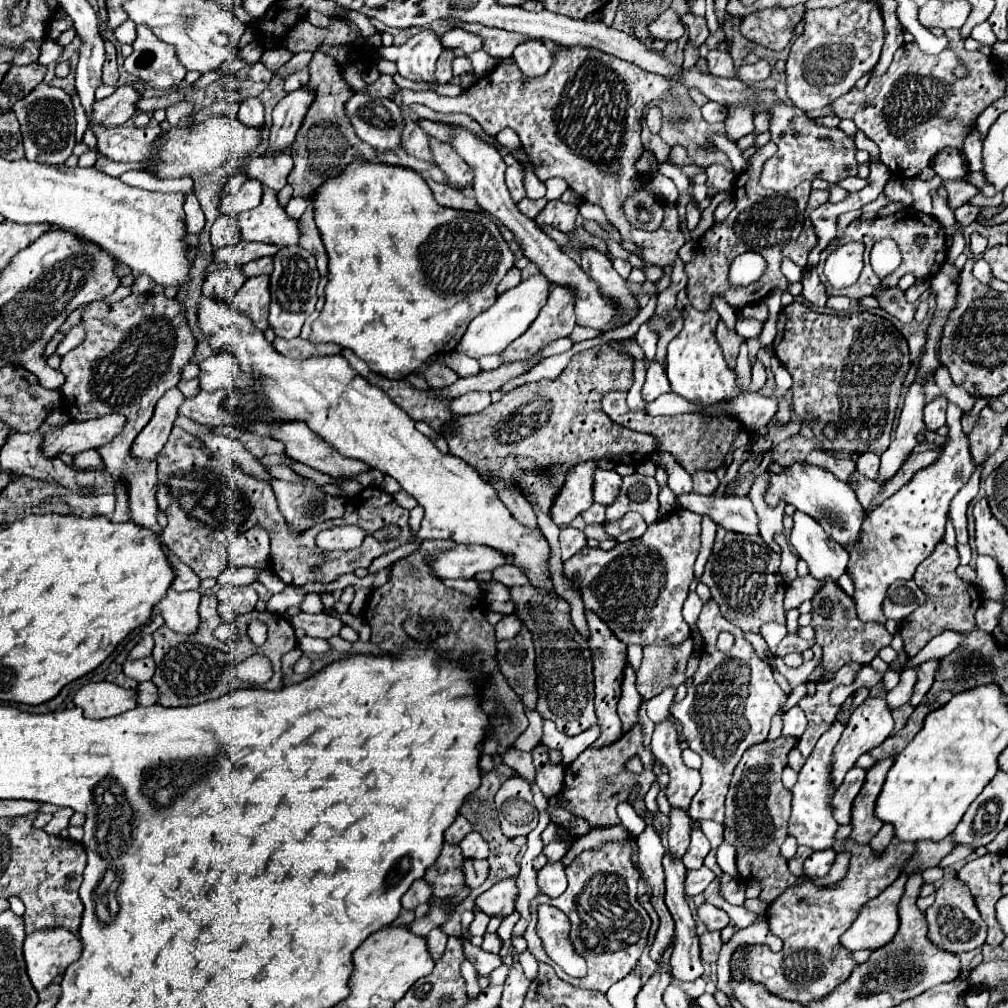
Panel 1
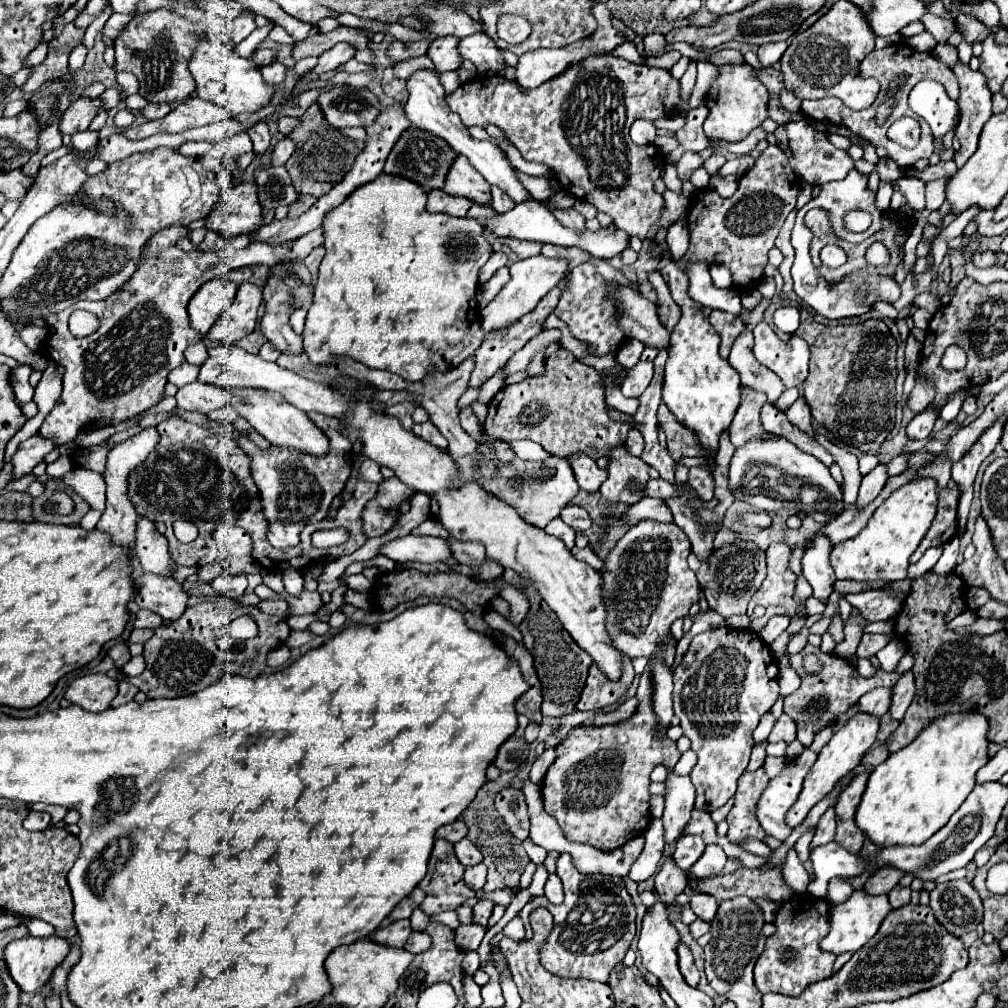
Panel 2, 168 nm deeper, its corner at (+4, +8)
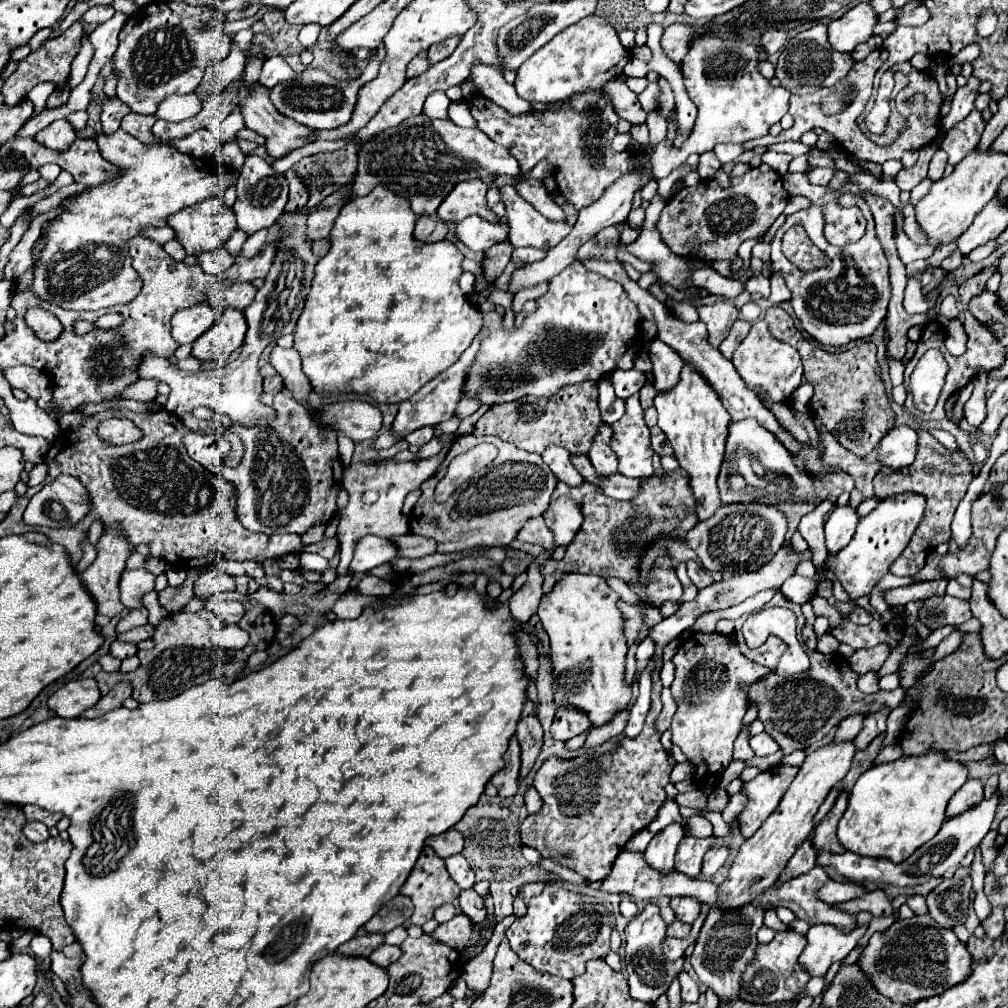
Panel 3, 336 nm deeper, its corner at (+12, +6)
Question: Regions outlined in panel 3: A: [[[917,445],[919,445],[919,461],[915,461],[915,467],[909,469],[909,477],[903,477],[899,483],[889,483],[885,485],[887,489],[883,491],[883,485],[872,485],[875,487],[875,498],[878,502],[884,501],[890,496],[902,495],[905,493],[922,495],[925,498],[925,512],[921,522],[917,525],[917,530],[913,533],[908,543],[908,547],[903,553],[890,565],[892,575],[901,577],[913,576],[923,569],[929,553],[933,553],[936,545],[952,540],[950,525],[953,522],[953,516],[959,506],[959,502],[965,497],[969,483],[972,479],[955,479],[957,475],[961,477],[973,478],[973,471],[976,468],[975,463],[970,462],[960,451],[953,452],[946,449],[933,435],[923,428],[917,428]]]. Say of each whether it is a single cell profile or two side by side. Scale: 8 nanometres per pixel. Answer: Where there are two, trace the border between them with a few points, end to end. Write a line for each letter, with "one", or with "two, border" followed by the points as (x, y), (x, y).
A: one

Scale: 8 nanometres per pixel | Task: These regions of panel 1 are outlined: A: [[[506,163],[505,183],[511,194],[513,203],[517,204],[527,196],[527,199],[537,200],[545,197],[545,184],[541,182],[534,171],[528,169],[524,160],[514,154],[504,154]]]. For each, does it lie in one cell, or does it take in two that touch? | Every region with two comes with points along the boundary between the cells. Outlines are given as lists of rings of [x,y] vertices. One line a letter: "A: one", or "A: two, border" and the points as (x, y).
A: two, border (518, 157), (517, 160), (522, 167), (522, 185), (526, 195)

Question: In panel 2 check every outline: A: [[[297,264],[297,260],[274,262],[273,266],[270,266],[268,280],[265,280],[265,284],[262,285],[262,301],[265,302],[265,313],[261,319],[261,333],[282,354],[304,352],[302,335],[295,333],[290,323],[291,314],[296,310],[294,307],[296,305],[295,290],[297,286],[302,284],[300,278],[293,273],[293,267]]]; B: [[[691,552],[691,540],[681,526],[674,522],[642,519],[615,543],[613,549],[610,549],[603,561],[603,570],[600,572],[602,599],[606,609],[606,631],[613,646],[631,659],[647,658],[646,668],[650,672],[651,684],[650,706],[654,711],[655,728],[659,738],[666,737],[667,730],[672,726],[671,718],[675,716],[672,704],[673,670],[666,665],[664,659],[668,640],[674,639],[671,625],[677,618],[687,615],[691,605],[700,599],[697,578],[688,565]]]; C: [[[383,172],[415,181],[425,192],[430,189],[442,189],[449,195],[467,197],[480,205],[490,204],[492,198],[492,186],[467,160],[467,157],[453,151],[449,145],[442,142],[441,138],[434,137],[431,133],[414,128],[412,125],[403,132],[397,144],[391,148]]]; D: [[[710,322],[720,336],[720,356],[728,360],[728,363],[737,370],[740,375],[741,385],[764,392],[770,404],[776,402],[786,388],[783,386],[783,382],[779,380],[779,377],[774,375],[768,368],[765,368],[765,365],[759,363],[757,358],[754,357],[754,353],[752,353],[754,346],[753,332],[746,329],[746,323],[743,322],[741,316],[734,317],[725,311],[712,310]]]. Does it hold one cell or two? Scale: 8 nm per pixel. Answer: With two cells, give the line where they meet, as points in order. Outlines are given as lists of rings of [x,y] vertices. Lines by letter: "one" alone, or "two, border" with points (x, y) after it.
A: one
B: one
C: two, border (457, 153), (448, 167), (442, 188)
D: two, border (745, 328), (730, 346), (728, 359)

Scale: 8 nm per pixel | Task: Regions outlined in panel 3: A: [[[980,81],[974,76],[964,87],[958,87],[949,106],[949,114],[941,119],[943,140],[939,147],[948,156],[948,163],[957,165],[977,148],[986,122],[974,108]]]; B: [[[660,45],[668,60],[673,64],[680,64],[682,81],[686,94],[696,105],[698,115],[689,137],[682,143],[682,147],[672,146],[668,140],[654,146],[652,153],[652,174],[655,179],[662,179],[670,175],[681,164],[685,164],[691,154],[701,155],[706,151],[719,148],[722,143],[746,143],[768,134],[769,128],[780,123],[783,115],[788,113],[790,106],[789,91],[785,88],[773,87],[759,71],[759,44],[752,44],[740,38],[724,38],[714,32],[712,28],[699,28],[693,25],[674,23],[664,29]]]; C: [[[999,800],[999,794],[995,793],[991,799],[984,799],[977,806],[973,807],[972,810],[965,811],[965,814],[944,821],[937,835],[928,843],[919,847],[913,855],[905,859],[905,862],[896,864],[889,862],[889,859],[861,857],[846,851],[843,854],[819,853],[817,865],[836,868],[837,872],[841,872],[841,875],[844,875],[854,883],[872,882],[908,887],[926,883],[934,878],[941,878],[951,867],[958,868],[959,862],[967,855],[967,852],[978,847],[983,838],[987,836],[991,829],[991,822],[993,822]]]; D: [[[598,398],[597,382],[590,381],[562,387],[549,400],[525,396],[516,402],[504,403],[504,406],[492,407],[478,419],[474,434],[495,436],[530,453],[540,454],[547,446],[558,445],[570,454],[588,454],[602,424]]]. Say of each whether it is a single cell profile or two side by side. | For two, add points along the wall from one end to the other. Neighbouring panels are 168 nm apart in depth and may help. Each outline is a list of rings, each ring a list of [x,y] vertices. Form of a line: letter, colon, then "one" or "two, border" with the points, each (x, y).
A: two, border (973, 107), (961, 120), (943, 132)
B: two, border (707, 29), (688, 44), (688, 49), (680, 60), (680, 64)
C: one
D: one

